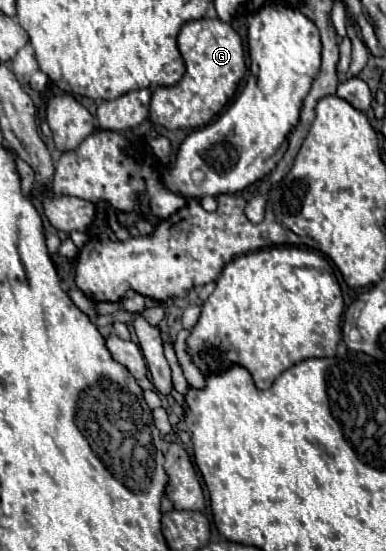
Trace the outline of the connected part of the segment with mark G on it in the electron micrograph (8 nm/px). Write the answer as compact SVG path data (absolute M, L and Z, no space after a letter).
M218 18L186 22L178 34L186 74L176 86L158 86L152 92L150 120L162 128L202 128L235 96L238 82L246 74L244 48L236 30Z

